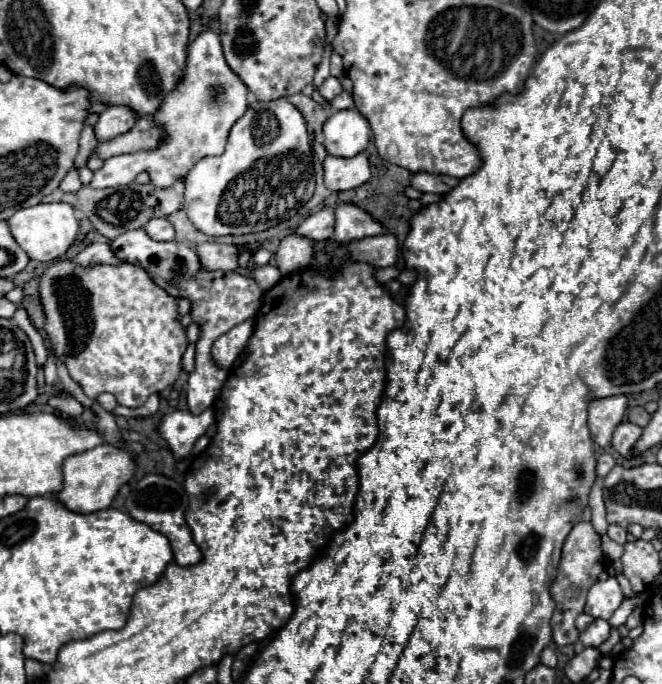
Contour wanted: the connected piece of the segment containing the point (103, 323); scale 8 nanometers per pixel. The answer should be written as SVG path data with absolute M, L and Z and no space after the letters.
M59 261L55 265L51 265L43 275L41 275L41 283L39 283L39 295L41 295L41 303L43 303L43 309L45 309L45 331L55 347L55 353L57 353L57 359L61 359L67 369L69 369L69 375L81 385L81 389L85 391L87 397L95 399L99 393L113 393L117 403L123 405L123 407L141 407L147 397L151 393L157 391L155 385L159 385L161 381L161 391L167 389L169 385L173 385L183 367L181 367L181 359L183 359L183 353L187 349L187 331L185 327L181 325L179 321L179 311L177 311L177 299L173 295L167 295L167 291L163 291L163 287L159 287L141 267L135 267L135 265L129 265L129 263L123 263L119 267L113 267L113 265L97 265L97 267L79 267L75 265L73 261Z

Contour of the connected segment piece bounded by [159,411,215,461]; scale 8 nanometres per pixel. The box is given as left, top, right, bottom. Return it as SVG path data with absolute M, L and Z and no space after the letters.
M173 411L163 417L161 421L161 435L169 443L169 447L175 453L177 461L189 459L195 441L205 435L207 427L215 421L213 413L201 413L193 415L189 411Z

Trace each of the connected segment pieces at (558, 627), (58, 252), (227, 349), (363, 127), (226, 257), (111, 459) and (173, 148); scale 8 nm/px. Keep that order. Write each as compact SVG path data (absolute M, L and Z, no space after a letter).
M581 521L573 527L573 531L569 533L569 537L565 539L563 545L563 555L561 555L561 563L557 569L557 577L551 585L551 597L555 601L555 611L551 617L551 629L553 629L553 641L555 645L563 647L563 645L571 645L577 641L579 631L575 627L575 617L583 611L585 607L585 599L587 599L587 591L591 589L591 585L599 579L599 573L605 569L605 557L601 551L601 537L597 535L597 531L593 529L591 523Z
M39 203L35 207L19 209L11 219L11 233L21 249L35 261L53 261L67 253L79 233L79 219L69 203Z
M247 319L243 323L239 323L237 327L233 327L229 333L221 335L215 343L213 343L213 359L219 367L223 369L231 369L235 357L245 349L247 339L251 337L251 327L255 327L253 319Z
M357 109L335 111L323 125L325 149L335 157L353 157L361 153L371 139L367 119Z
M199 243L195 247L203 271L235 271L237 265L237 247L223 243Z
M99 445L95 449L75 453L63 461L63 487L53 497L75 513L93 513L107 509L117 495L119 487L125 485L135 471L135 461L125 449L113 445Z
M203 31L201 35L197 35L197 39L187 49L187 65L183 69L183 77L179 79L175 89L165 95L159 111L155 115L151 115L151 119L159 119L159 123L163 123L163 127L167 127L167 135L171 135L171 139L167 139L167 143L159 143L159 147L155 147L155 151L139 151L135 155L117 155L117 157L105 159L105 165L93 173L91 187L105 189L105 187L127 185L127 183L133 183L141 171L147 171L151 177L151 183L155 183L155 187L163 187L163 189L171 187L179 179L185 179L189 169L199 159L203 159L207 155L221 155L225 151L225 143L227 143L227 135L229 135L231 127L249 109L247 95L249 95L247 85L239 79L239 75L235 75L235 71L231 71L231 67L227 65L225 57L223 57L219 35L213 31Z

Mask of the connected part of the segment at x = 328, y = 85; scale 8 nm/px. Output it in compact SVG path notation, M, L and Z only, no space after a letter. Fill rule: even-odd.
M327 77L325 81L323 81L323 85L319 87L319 93L327 99L327 101L331 101L335 95L339 95L343 89L341 89L341 85L339 85L339 81L335 79L335 77Z

